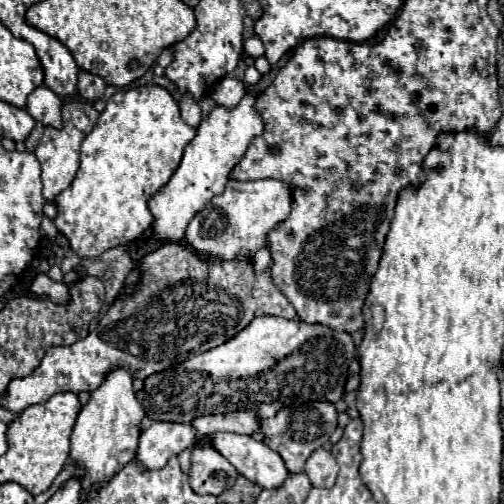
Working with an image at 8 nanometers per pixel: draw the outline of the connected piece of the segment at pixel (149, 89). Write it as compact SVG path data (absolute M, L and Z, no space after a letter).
M138 86L114 94L108 100L106 110L100 114L96 126L82 142L82 150L80 150L82 162L76 178L56 198L58 216L54 224L68 238L70 248L80 258L96 258L110 248L126 246L136 238L140 238L154 222L154 216L150 214L148 208L150 198L160 188L164 188L166 182L172 178L172 174L180 166L186 144L194 136L196 130L182 120L178 104L168 94L168 90L160 86Z

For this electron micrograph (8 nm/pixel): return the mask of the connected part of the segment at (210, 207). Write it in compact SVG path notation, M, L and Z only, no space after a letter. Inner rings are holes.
M230 180L226 190L214 196L188 224L186 240L188 244L212 258L222 260L252 260L254 252L266 246L266 238L270 230L278 222L284 222L292 210L292 190L294 186L282 180L256 180L256 182L242 182Z

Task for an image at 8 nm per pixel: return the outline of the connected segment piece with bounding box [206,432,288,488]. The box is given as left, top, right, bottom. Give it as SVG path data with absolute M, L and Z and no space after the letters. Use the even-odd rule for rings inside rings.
M222 432L206 436L206 442L236 466L244 478L256 482L260 488L278 488L288 478L282 458L252 436Z

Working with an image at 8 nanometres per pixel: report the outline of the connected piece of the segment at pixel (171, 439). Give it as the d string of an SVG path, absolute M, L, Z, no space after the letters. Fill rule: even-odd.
M154 422L140 434L136 462L146 470L160 470L170 456L178 456L182 450L194 446L196 432L190 424Z

